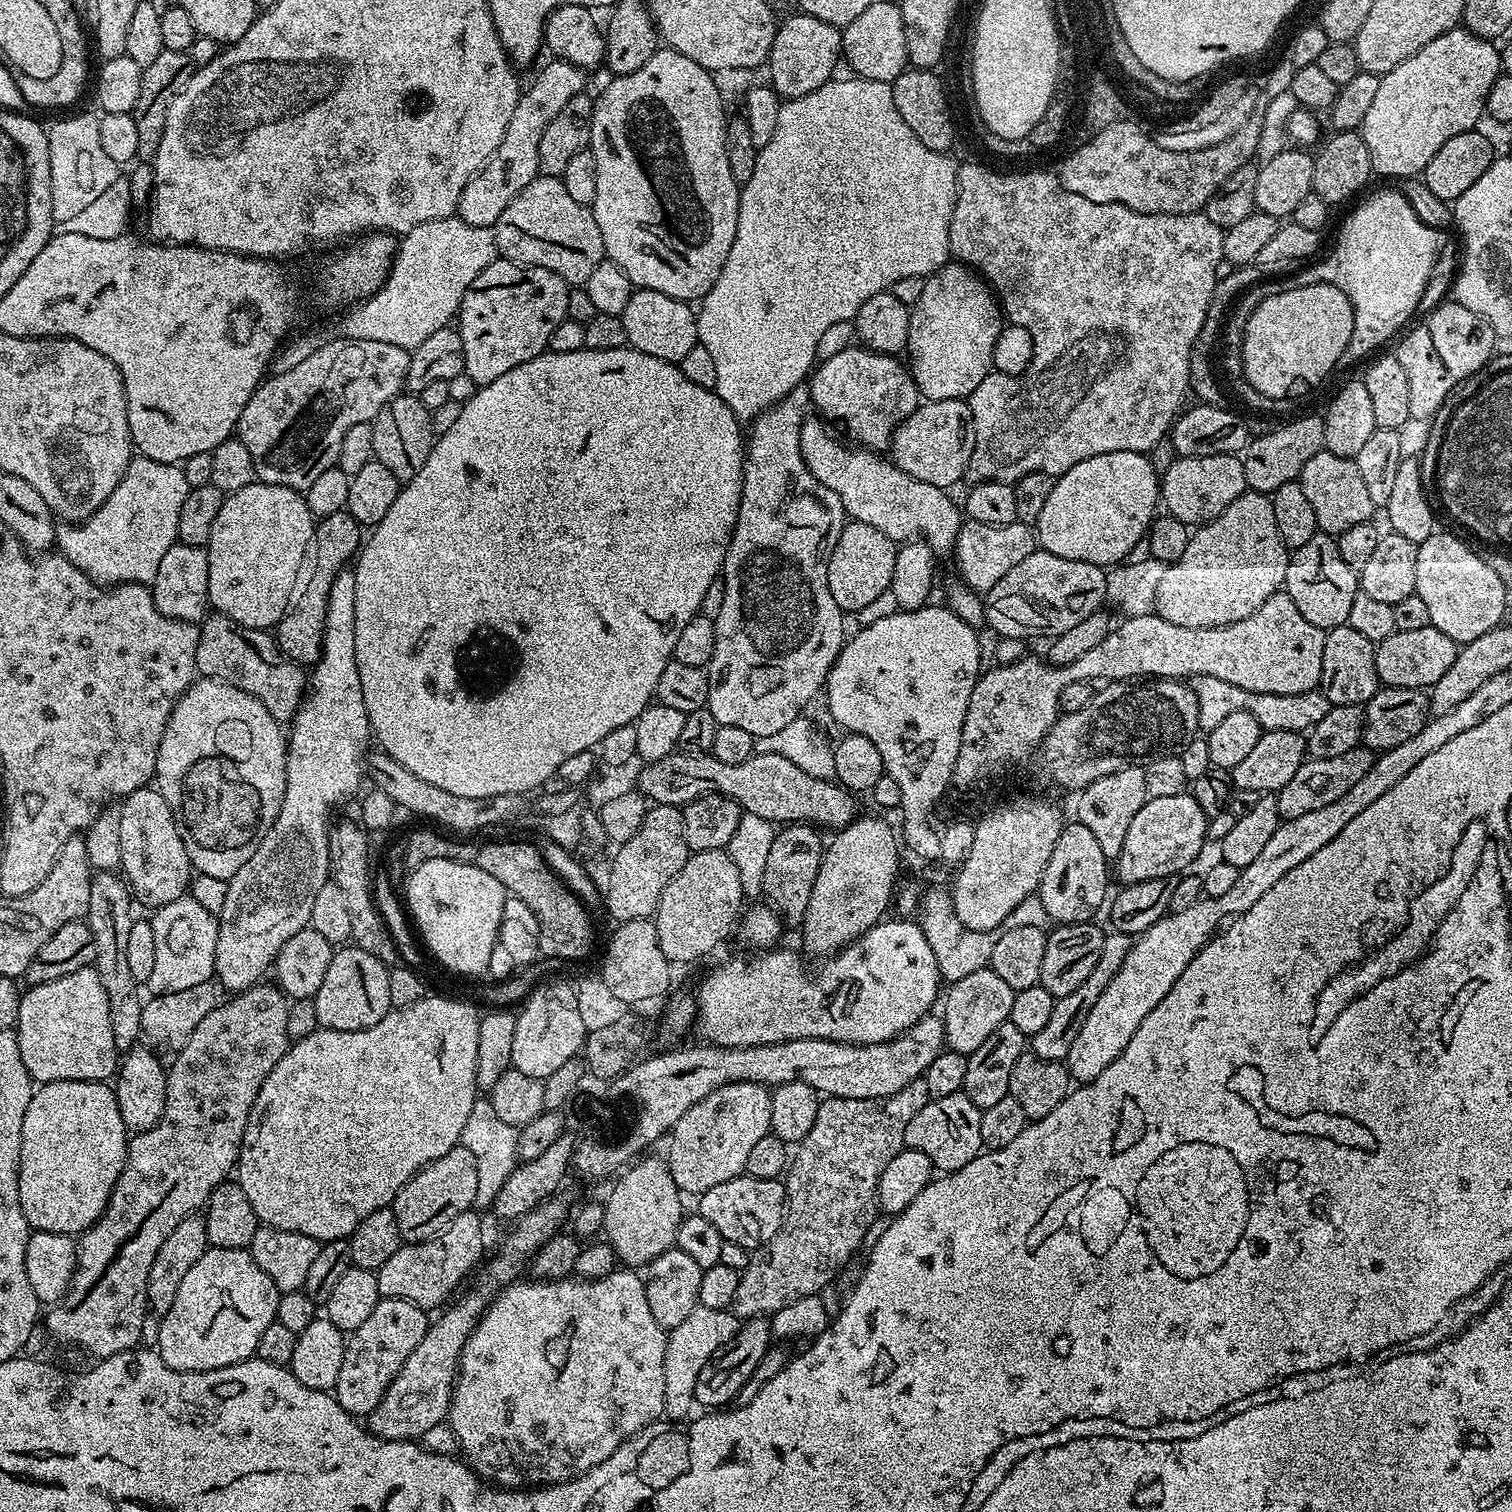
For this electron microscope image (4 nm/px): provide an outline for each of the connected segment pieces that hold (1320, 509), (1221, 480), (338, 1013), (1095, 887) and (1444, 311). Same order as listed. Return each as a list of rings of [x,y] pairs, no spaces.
[[[1321,450],[1310,458],[1310,462],[1306,462],[1306,466],[1302,466],[1298,482],[1310,506],[1314,506],[1317,529],[1333,538],[1339,536],[1342,530],[1350,530],[1350,526],[1358,526],[1358,522],[1372,520],[1372,512],[1377,511],[1378,505],[1370,502],[1370,493],[1366,491],[1355,459]]]
[[[1215,452],[1209,456],[1181,456],[1173,461],[1165,472],[1163,469],[1160,499],[1163,507],[1168,507],[1165,508],[1167,515],[1178,518],[1183,524],[1209,524],[1248,488],[1243,459],[1231,452]]]
[[[340,946],[335,949],[330,958],[330,966],[326,966],[326,978],[322,978],[322,986],[318,986],[314,997],[318,1010],[318,1022],[321,1028],[353,1032],[366,1030],[370,1026],[378,1026],[382,1018],[393,1009],[390,1002],[389,965],[383,964],[377,956],[355,946]]]
[[[1068,822],[1058,834],[1058,842],[1054,842],[1054,854],[1050,854],[1050,862],[1046,862],[1038,895],[1046,913],[1057,925],[1082,924],[1091,921],[1103,904],[1105,907],[1109,895],[1108,876],[1110,880],[1110,861],[1102,854],[1094,834],[1079,822]]]
[[[1440,304],[1429,316],[1422,316],[1399,337],[1400,345],[1394,348],[1394,355],[1398,362],[1402,362],[1402,370],[1406,370],[1410,385],[1410,414],[1416,422],[1431,421],[1437,410],[1444,407],[1446,394],[1450,394],[1458,382],[1470,378],[1475,372],[1484,372],[1498,343],[1490,322],[1461,304]]]

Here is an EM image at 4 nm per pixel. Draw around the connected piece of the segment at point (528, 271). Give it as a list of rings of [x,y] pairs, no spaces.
[[[503,258],[492,261],[466,290],[458,313],[458,331],[464,355],[463,375],[479,386],[502,378],[506,370],[530,362],[547,349],[554,326],[568,315],[569,285],[558,274]]]

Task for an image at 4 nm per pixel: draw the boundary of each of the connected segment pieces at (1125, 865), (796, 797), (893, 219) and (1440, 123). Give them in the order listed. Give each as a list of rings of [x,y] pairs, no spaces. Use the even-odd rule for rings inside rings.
[[[1187,791],[1182,794],[1174,794],[1174,798],[1150,798],[1134,814],[1130,826],[1126,829],[1126,838],[1122,842],[1122,852],[1114,861],[1114,876],[1121,881],[1121,885],[1137,884],[1147,880],[1162,880],[1175,877],[1183,873],[1196,860],[1196,855],[1203,850],[1204,844],[1208,840],[1209,816],[1198,806],[1198,802]]]
[[[682,751],[670,753],[653,764],[645,763],[640,772],[640,785],[638,791],[641,796],[647,798],[652,804],[675,804],[683,806],[700,796],[709,796],[718,793],[720,796],[730,798],[735,804],[740,805],[744,812],[758,814],[758,818],[766,818],[777,826],[783,826],[789,822],[813,822],[821,826],[825,824],[831,830],[845,828],[852,823],[857,815],[853,793],[847,788],[840,787],[832,780],[819,780],[817,776],[810,776],[804,770],[798,770],[790,758],[782,758],[782,754],[770,754],[769,752],[756,752],[737,765],[720,762],[711,754],[707,756],[691,756]]]
[[[851,79],[827,80],[825,84],[818,86],[818,90],[810,90],[810,94],[781,103],[778,126],[774,126],[770,142],[758,149],[754,174],[750,174],[740,190],[738,230],[734,234],[734,246],[730,246],[730,258],[726,258],[726,266],[722,266],[718,282],[714,282],[712,289],[698,304],[696,339],[702,346],[706,346],[706,350],[710,350],[718,378],[714,390],[741,422],[755,420],[760,413],[779,404],[784,396],[790,394],[790,390],[803,385],[809,379],[817,361],[816,347],[821,341],[821,335],[834,322],[855,321],[866,298],[874,298],[874,294],[889,291],[892,284],[898,282],[898,278],[927,278],[950,260],[948,243],[950,218],[956,205],[957,161],[952,161],[951,155],[930,150],[930,146],[924,145],[914,135],[914,130],[906,126],[902,114],[898,114],[898,106],[894,106],[894,94],[889,81]]]
[[[1463,26],[1451,28],[1446,34],[1434,38],[1430,46],[1422,46],[1418,54],[1406,58],[1394,70],[1380,76],[1378,94],[1366,113],[1366,118],[1359,126],[1359,133],[1366,142],[1366,150],[1370,150],[1372,171],[1379,176],[1416,176],[1419,177],[1425,166],[1454,138],[1454,134],[1471,132],[1485,115],[1486,98],[1490,94],[1490,86],[1501,76],[1501,49],[1494,46],[1492,40],[1484,40],[1474,35]]]

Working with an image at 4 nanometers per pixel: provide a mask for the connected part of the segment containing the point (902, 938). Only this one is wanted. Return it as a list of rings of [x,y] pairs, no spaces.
[[[900,918],[904,920],[885,919],[883,922],[873,926],[864,936],[859,936],[853,944],[846,948],[841,948],[835,953],[820,969],[817,970],[816,976],[811,976],[804,969],[804,964],[792,952],[776,952],[777,950],[768,950],[763,954],[756,954],[753,960],[728,960],[725,964],[720,964],[704,981],[700,984],[700,993],[695,993],[694,999],[698,1005],[698,1028],[704,1031],[704,1036],[709,1045],[717,1048],[749,1048],[750,1046],[758,1046],[759,1044],[777,1044],[778,1042],[786,1042],[787,1040],[805,1040],[806,1038],[814,1038],[815,1040],[833,1040],[839,1044],[877,1044],[878,1042],[886,1042],[893,1040],[896,1036],[914,1026],[918,1021],[929,1015],[933,1011],[932,1003],[941,995],[940,986],[942,987],[942,979],[938,968],[938,962],[935,961],[934,951],[931,950],[925,934],[920,929],[919,923],[910,921],[908,918]]]

